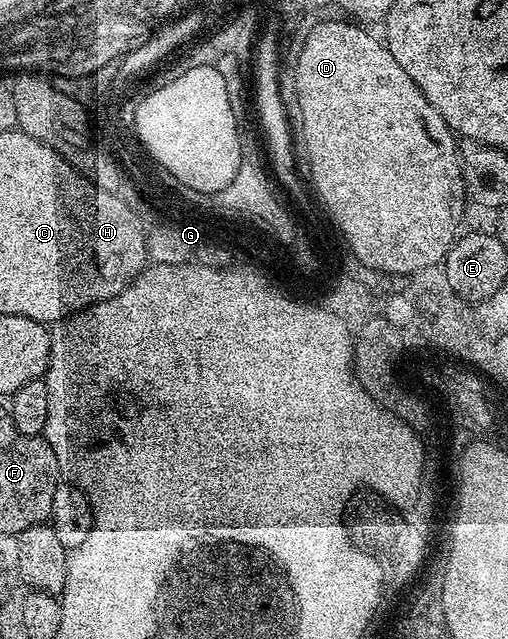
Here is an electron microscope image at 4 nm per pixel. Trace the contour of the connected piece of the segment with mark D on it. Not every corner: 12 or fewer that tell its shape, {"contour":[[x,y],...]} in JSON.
{"contour":[[315,26],[310,168],[365,261],[440,265],[459,140],[384,43]]}

